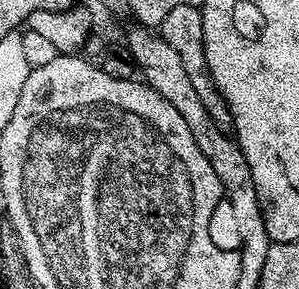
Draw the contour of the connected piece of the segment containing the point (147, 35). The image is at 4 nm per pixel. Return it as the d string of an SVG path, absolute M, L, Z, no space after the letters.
M134 27L134 30L124 37L124 43L132 51L138 64L138 72L144 78L145 84L155 89L164 99L168 99L168 103L176 107L179 115L184 115L184 123L188 123L188 131L192 131L196 147L200 147L208 163L212 163L212 171L216 171L225 196L233 197L236 201L240 200L242 197L240 191L246 187L248 189L252 183L248 159L244 159L244 151L238 146L237 140L227 130L220 128L212 119L212 115L208 115L208 107L200 103L188 74L184 72L184 62L181 61L180 55L176 55L175 49L168 47L162 36L145 27Z

